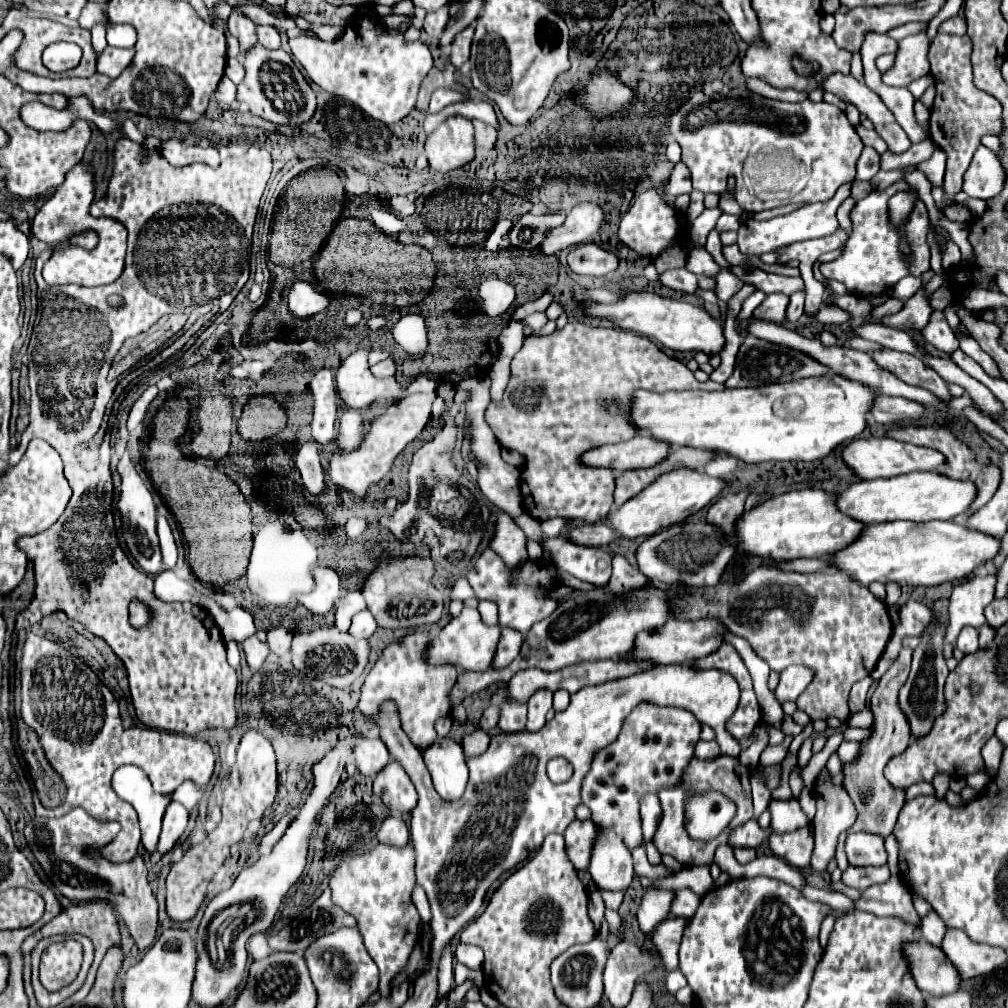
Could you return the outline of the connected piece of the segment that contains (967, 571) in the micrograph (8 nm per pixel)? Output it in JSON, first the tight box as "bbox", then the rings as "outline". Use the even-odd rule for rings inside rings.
{"bbox":[826,521,1000,587],"outline":[[[892,521],[866,527],[858,541],[850,547],[826,557],[836,569],[846,571],[852,579],[862,585],[872,581],[906,583],[932,587],[944,581],[956,581],[974,573],[986,561],[992,561],[1000,553],[1000,539],[956,525],[952,521],[928,521],[928,523],[908,523]]]}

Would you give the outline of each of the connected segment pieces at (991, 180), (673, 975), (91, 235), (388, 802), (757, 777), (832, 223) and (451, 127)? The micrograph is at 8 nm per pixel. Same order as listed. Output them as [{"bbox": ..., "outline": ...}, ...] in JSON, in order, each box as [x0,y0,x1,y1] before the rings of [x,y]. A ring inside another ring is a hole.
[{"bbox":[964,145,1004,199],"outline":[[[980,145],[964,175],[964,193],[968,193],[970,197],[992,199],[1002,187],[1004,167],[998,163],[998,157],[990,149]]]},{"bbox":[666,971,688,993],"outline":[[[670,971],[668,973],[668,977],[666,977],[666,987],[668,987],[668,991],[670,993],[676,993],[678,989],[682,989],[682,987],[686,987],[688,983],[686,983],[686,979],[684,979],[684,973],[682,971]]]},{"bbox":[70,231,98,249],"outline":[[[87,231],[85,234],[80,233],[80,235],[72,237],[72,239],[70,239],[70,243],[84,247],[85,249],[94,249],[98,243],[98,236],[94,231]]]},{"bbox":[374,761,418,813],"outline":[[[392,761],[384,767],[384,771],[380,771],[374,779],[374,793],[380,797],[382,793],[382,803],[394,811],[394,813],[410,813],[416,807],[418,795],[416,789],[410,781],[410,777],[406,775],[404,767],[400,767],[400,763]]]},{"bbox":[751,773,770,819],"outline":[[[751,773],[751,795],[753,801],[753,818],[758,819],[768,807],[766,807],[766,801],[770,801],[770,791],[764,787],[764,782],[762,781],[762,774]]]},{"bbox":[738,185,850,255],"outline":[[[842,185],[838,189],[838,193],[828,203],[804,205],[804,207],[800,207],[800,209],[788,213],[788,215],[780,215],[780,217],[774,217],[770,221],[748,219],[738,229],[738,247],[746,255],[762,255],[762,253],[768,253],[768,251],[776,251],[784,245],[792,245],[796,241],[806,241],[806,239],[818,239],[818,237],[832,235],[838,227],[836,209],[848,195],[850,195],[850,185]]]},{"bbox":[426,117,474,173],"outline":[[[464,117],[446,119],[426,139],[430,167],[440,173],[458,169],[474,159],[474,127]]]}]

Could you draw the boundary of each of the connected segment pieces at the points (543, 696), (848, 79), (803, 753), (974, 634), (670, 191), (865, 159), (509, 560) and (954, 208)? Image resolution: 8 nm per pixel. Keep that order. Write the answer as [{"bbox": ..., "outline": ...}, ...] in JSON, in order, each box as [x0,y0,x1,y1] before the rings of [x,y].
[{"bbox":[528,689,552,731],"outline":[[[540,689],[528,699],[528,731],[538,731],[546,723],[546,713],[552,707],[552,691]]]},{"bbox":[824,73,912,153],"outline":[[[834,73],[824,81],[824,91],[830,91],[842,101],[856,105],[858,111],[874,123],[876,133],[888,143],[890,151],[904,153],[912,145],[902,127],[896,123],[892,111],[882,103],[882,99],[874,91],[866,87],[866,83],[860,83],[852,75]]]},{"bbox":[798,737,813,767],"outline":[[[808,737],[802,744],[802,749],[798,751],[798,765],[800,767],[806,767],[806,763],[810,761],[812,757],[812,745],[813,739],[812,737]]]},{"bbox":[956,627,978,653],"outline":[[[964,627],[956,639],[956,647],[962,653],[974,653],[978,649],[978,629]]]},{"bbox":[662,161,692,201],"outline":[[[682,161],[676,163],[676,167],[674,167],[674,171],[672,171],[672,175],[670,175],[670,179],[668,179],[668,183],[664,185],[662,191],[664,191],[664,195],[670,201],[674,197],[682,195],[682,193],[690,193],[692,191],[692,177],[690,177],[688,167]]]},{"bbox":[856,147,880,181],"outline":[[[864,147],[856,169],[858,169],[856,179],[866,179],[866,181],[870,181],[880,171],[880,155],[876,153],[874,147]]]},{"bbox":[490,513,528,567],"outline":[[[502,513],[498,517],[496,533],[490,547],[500,555],[500,559],[508,567],[518,567],[520,563],[526,561],[526,555],[528,555],[526,535],[508,513]]]},{"bbox":[944,205,972,221],"outline":[[[948,205],[944,209],[944,215],[948,219],[954,219],[954,221],[970,221],[970,217],[972,217],[968,207],[964,207],[964,205]]]}]

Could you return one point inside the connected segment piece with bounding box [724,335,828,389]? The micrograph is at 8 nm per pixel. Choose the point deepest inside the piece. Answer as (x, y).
(758, 363)

